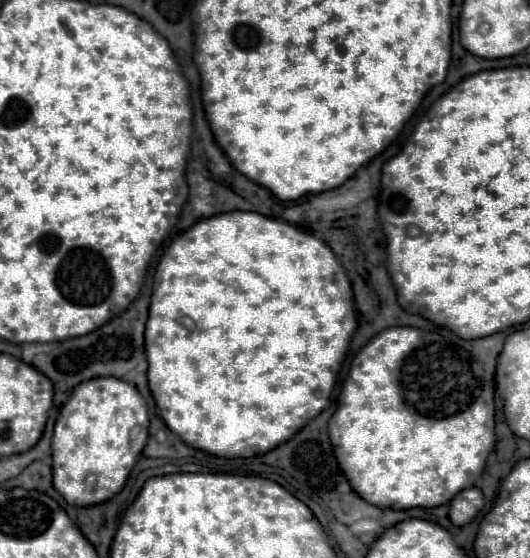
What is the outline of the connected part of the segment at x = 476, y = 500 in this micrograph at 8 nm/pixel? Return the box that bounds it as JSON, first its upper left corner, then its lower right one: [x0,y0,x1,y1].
[449,488,483,526]

